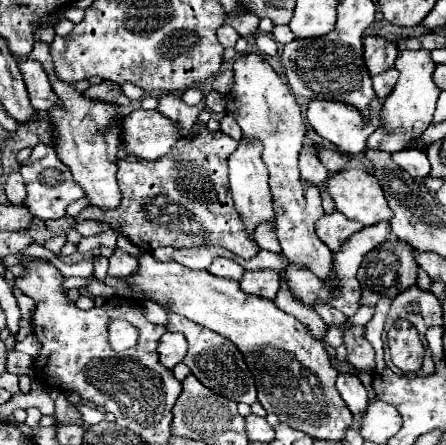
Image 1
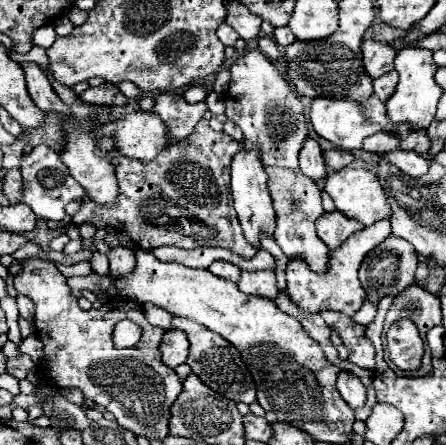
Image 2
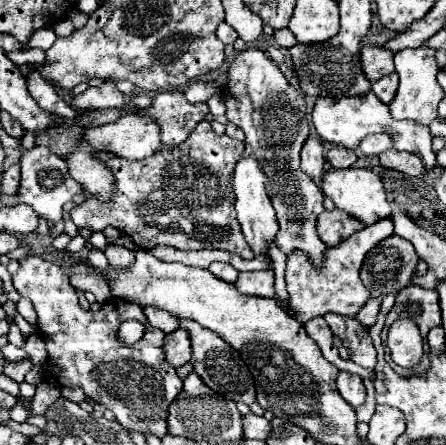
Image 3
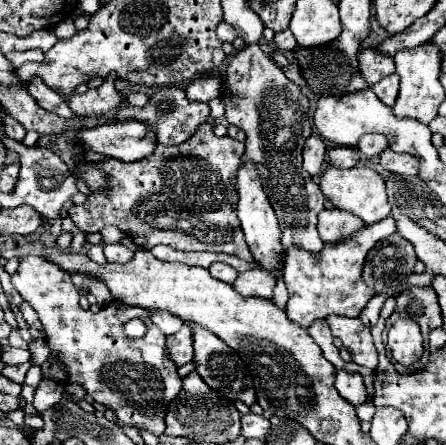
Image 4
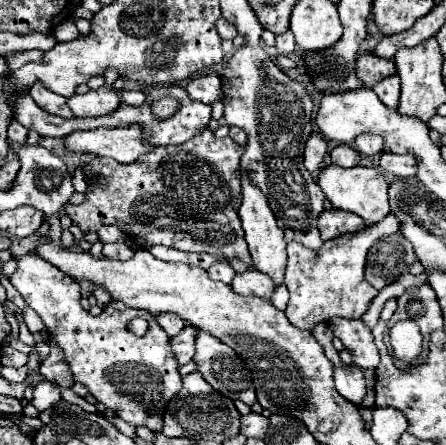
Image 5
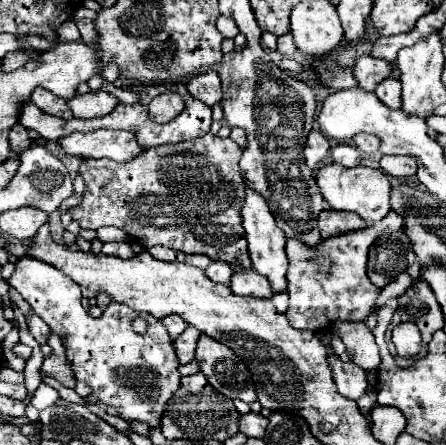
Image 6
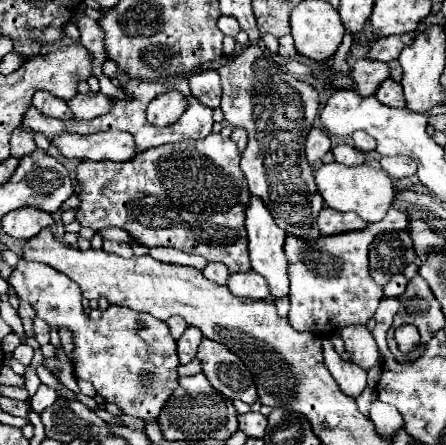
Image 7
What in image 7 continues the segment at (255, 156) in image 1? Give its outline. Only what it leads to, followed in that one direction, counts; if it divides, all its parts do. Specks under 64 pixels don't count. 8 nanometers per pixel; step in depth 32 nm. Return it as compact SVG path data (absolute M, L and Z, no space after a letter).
M250 194L250 200L248 200L248 208L244 210L244 226L246 226L246 232L248 232L248 250L250 250L250 262L252 262L252 270L262 274L266 280L268 280L268 286L270 286L270 292L272 292L272 298L278 298L278 296L286 296L288 294L288 274L286 274L286 268L288 268L288 262L286 262L286 256L284 256L284 238L286 238L286 232L280 230L276 226L276 222L272 220L272 214L268 212L266 204L258 198L258 196L252 196Z

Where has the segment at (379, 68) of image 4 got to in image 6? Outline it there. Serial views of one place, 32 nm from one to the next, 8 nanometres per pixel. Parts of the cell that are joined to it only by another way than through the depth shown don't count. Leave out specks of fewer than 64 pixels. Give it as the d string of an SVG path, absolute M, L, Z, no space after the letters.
M360 56L354 66L354 76L364 90L374 90L378 82L392 76L392 64L386 60L376 60L374 56Z

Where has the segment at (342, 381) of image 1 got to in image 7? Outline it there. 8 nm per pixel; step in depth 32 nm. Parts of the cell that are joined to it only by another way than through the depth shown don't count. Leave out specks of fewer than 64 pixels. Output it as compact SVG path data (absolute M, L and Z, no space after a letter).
M324 338L322 346L324 346L324 364L328 366L330 374L338 382L340 390L350 398L358 398L362 394L362 390L366 388L366 370L362 370L360 366L356 366L352 362L342 360L336 354L330 338Z

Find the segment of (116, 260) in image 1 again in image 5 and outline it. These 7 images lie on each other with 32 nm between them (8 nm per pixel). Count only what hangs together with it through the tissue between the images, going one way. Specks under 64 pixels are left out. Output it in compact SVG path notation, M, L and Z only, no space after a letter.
M116 242L116 244L104 244L102 254L110 260L128 260L134 256L134 250L124 242Z

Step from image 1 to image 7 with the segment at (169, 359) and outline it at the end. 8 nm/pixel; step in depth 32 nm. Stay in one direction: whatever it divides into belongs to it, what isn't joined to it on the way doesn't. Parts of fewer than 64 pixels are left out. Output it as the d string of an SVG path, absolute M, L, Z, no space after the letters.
M188 326L186 332L176 340L178 342L178 358L180 358L180 364L188 364L194 356L196 356L196 348L202 340L202 332Z

